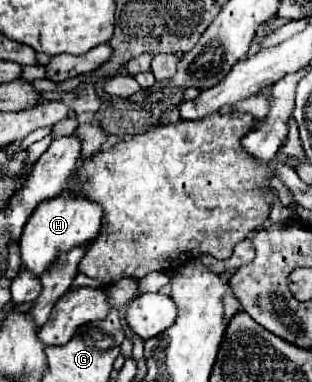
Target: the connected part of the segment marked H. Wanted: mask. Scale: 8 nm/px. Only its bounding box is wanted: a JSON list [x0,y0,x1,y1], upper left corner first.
[19,190,103,278]

